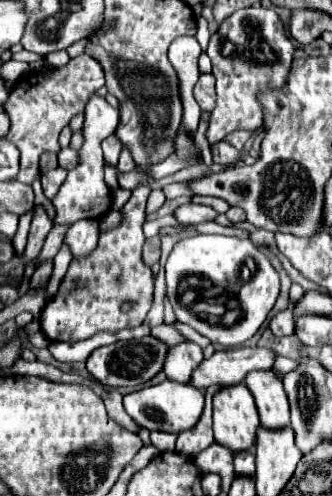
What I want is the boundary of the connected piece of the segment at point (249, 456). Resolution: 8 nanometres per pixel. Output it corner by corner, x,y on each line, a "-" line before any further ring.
247,449
243,453
235,453
235,473
237,475
253,475
255,471
255,453

